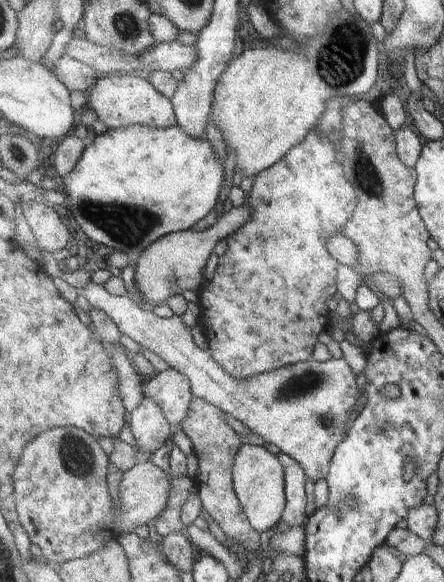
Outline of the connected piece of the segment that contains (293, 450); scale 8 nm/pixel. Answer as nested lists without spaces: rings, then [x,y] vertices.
[[[92,281],[79,289],[78,294],[85,296],[93,307],[106,311],[107,315],[120,327],[122,333],[161,357],[171,368],[186,375],[192,383],[195,398],[215,404],[219,409],[238,419],[251,432],[260,435],[265,442],[273,443],[281,452],[293,457],[302,465],[306,476],[313,483],[328,477],[329,463],[333,459],[333,453],[348,435],[351,428],[346,425],[349,425],[349,421],[353,419],[355,405],[359,403],[359,397],[362,395],[361,387],[357,385],[357,375],[347,363],[347,359],[331,358],[326,362],[311,359],[267,374],[256,375],[251,380],[239,380],[227,373],[208,350],[204,351],[201,347],[197,347],[197,343],[193,341],[191,329],[185,325],[181,316],[157,317],[153,310],[143,309],[132,295],[121,297],[111,295],[105,287],[96,285]]]

